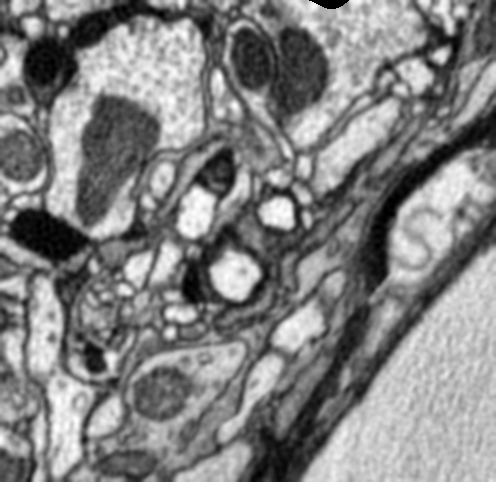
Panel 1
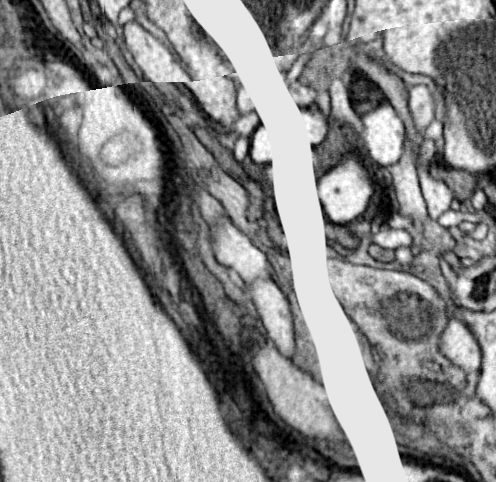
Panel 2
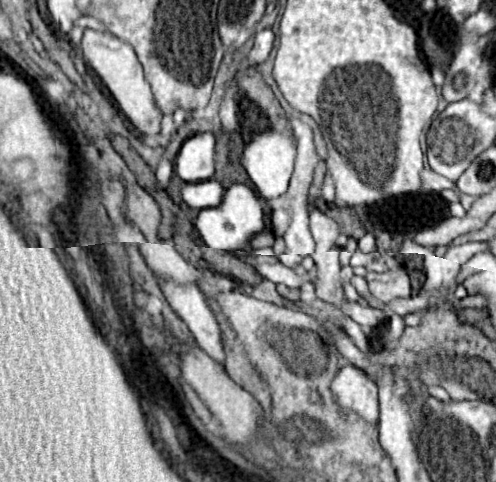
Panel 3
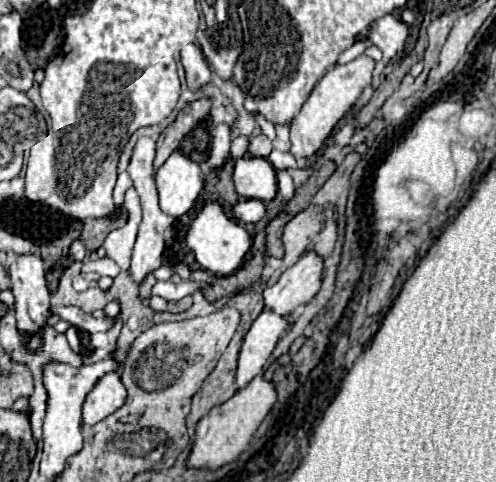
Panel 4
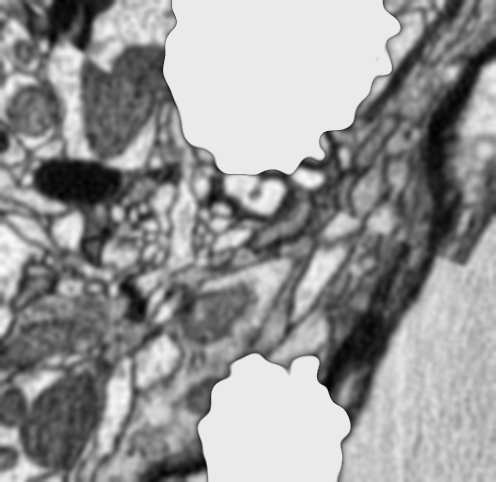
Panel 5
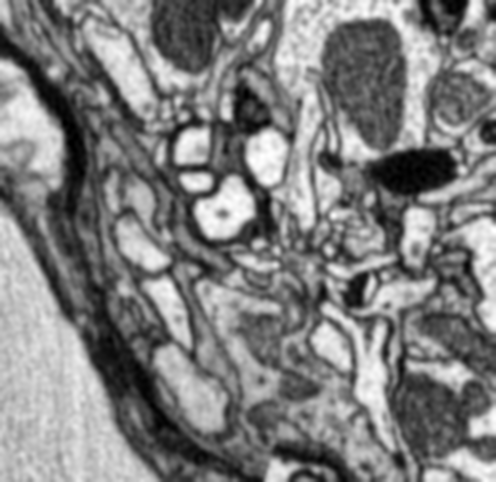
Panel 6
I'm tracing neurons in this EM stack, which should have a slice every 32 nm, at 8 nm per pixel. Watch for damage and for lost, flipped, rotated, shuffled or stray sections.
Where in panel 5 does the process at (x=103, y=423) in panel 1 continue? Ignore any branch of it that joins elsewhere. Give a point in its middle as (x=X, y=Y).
(x=154, y=363)

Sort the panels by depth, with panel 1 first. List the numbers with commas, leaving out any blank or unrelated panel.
1, 2, 4, 6, 3, 5

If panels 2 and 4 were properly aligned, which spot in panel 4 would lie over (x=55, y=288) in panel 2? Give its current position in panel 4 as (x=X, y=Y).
(x=466, y=323)

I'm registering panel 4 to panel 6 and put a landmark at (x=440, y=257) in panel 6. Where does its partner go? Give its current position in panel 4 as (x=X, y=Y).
(x=3, y=303)

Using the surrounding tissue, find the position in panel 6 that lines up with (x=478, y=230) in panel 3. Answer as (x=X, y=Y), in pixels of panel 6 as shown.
(x=480, y=189)

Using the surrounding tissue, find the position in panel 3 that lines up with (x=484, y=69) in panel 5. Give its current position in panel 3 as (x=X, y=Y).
(x=22, y=88)

